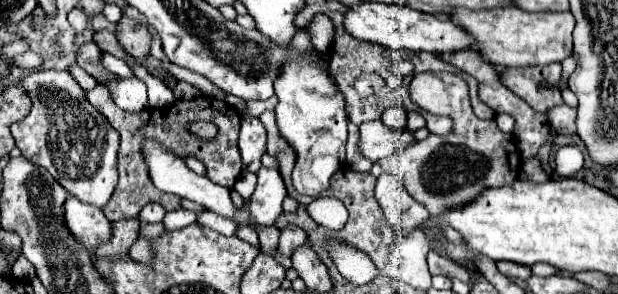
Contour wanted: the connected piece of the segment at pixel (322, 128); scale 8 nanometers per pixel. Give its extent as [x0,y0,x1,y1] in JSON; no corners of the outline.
[274,60,348,198]

